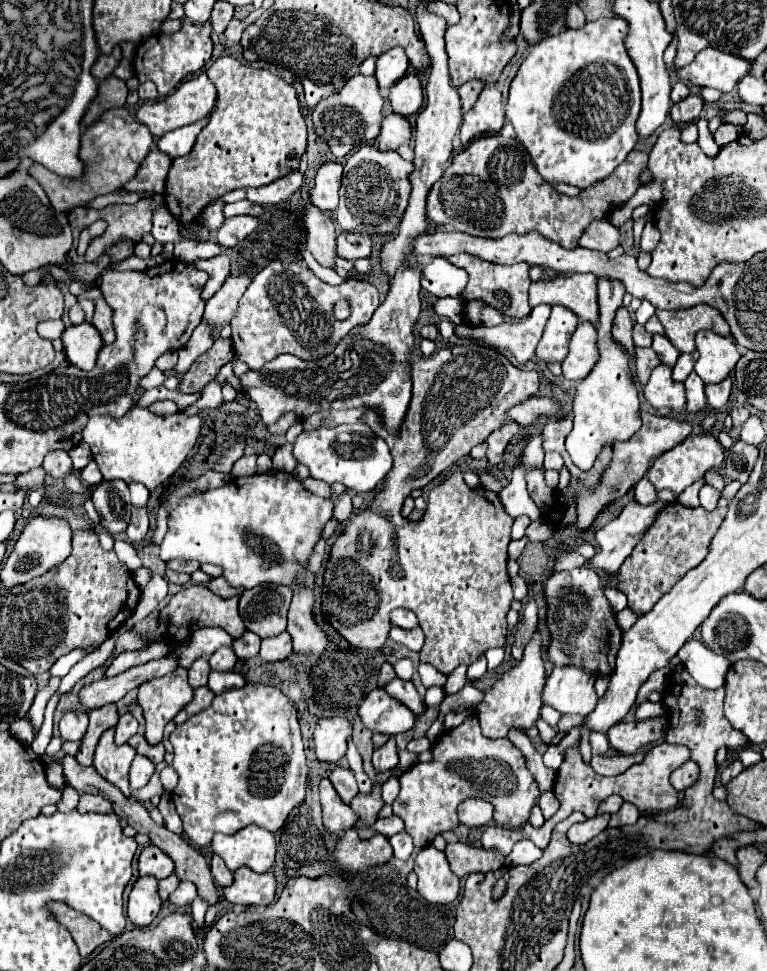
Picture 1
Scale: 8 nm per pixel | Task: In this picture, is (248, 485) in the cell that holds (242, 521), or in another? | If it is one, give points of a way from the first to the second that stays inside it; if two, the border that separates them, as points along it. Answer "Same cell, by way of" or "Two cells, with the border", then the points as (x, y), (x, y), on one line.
Same cell, by way of (242, 508)

